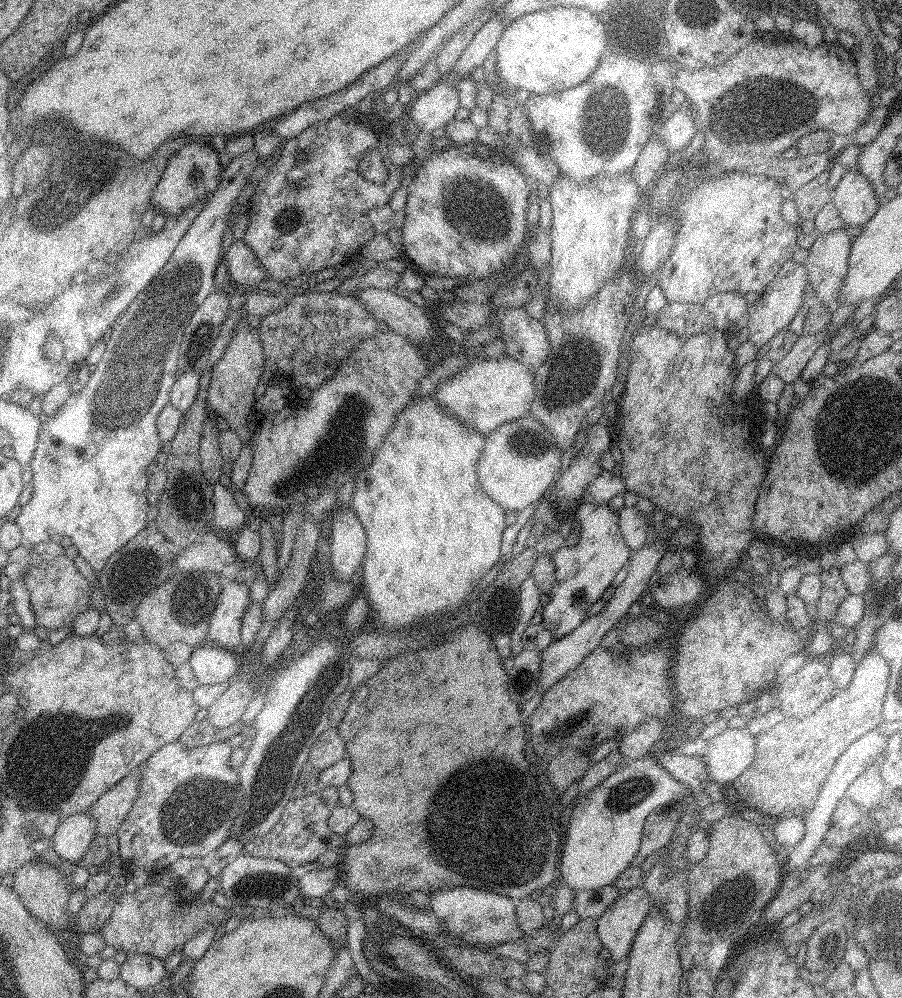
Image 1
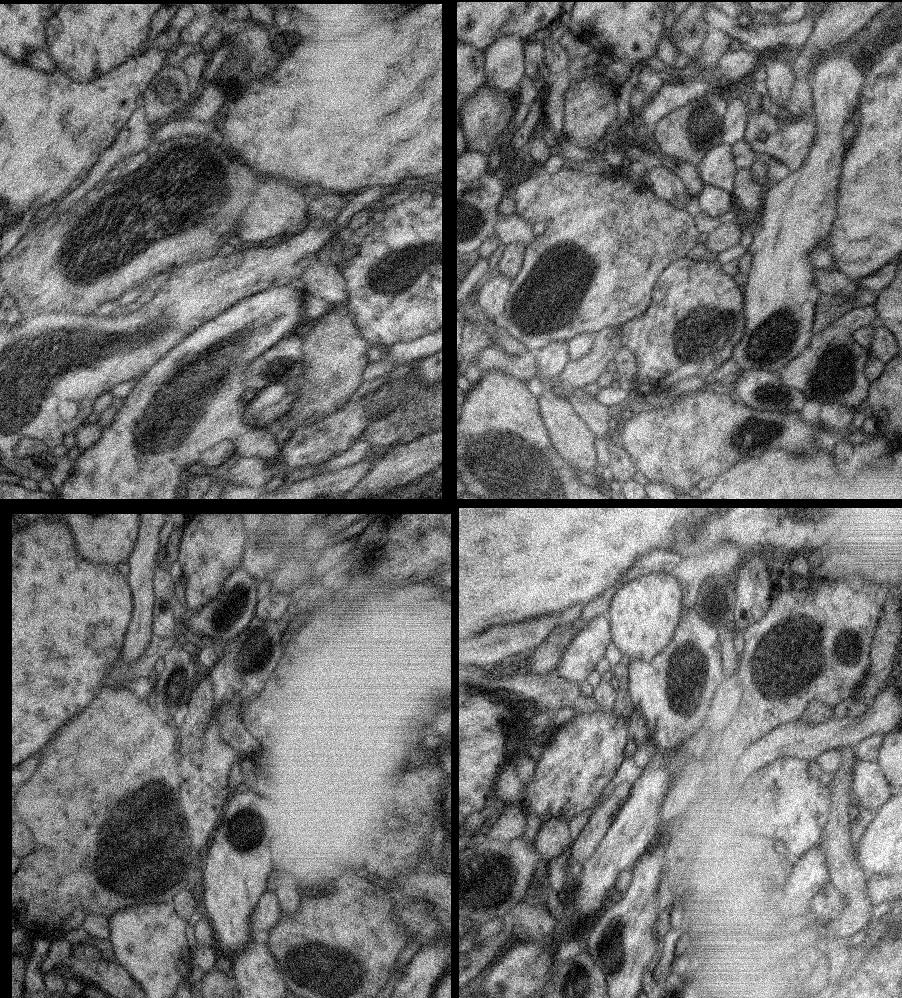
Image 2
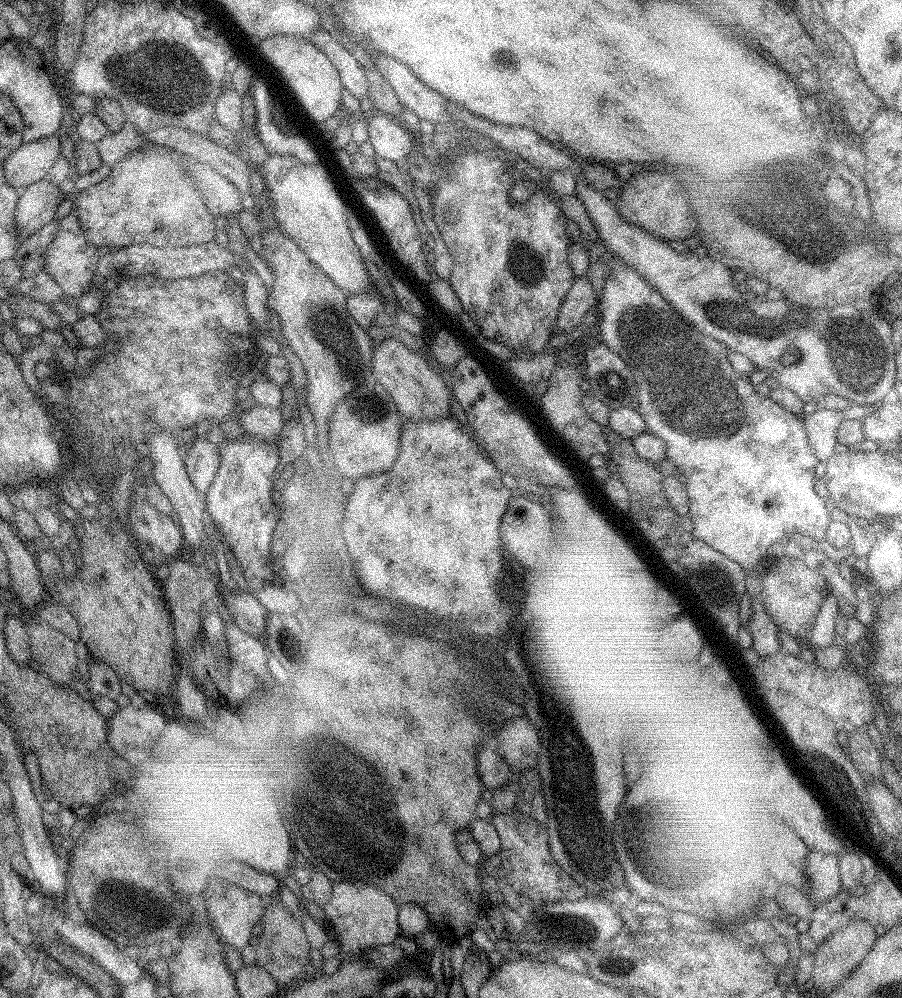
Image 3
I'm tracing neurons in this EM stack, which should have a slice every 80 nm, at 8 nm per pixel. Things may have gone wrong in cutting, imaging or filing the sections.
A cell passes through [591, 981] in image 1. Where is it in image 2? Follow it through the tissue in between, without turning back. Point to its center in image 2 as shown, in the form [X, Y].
[216, 990]

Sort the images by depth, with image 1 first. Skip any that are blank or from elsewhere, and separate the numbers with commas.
1, 3, 2

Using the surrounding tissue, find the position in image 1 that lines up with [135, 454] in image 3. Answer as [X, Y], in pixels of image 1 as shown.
[690, 524]

